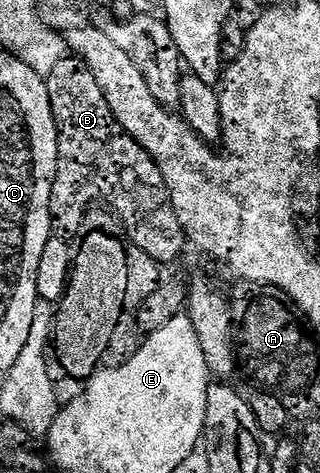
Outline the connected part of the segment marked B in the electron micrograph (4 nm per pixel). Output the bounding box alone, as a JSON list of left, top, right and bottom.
[46,57,186,263]

